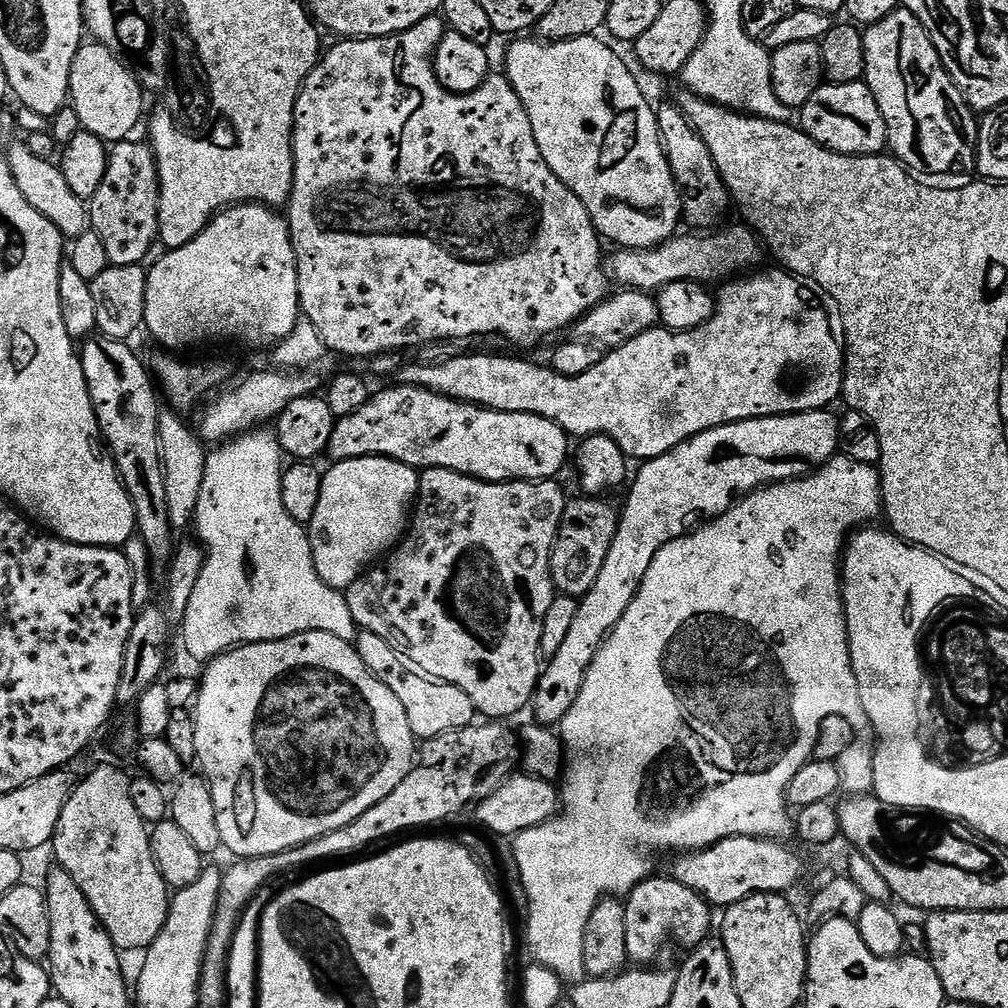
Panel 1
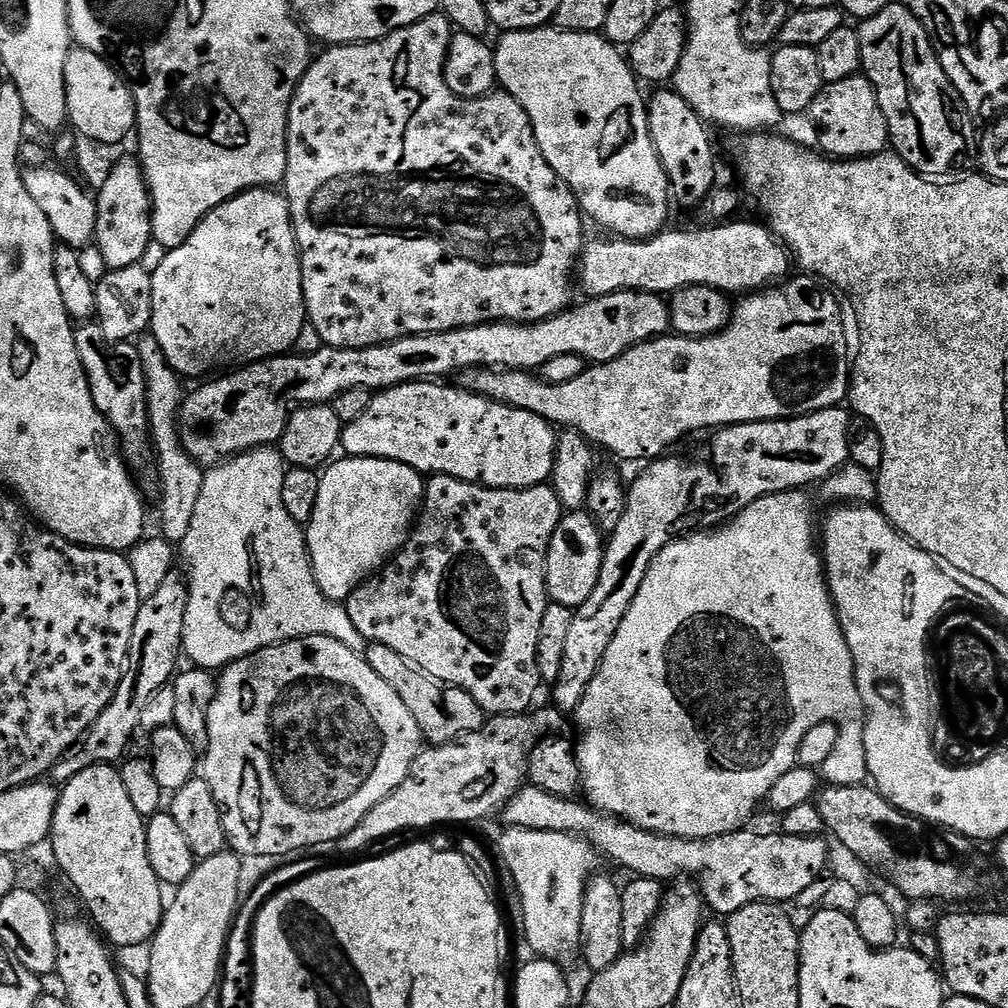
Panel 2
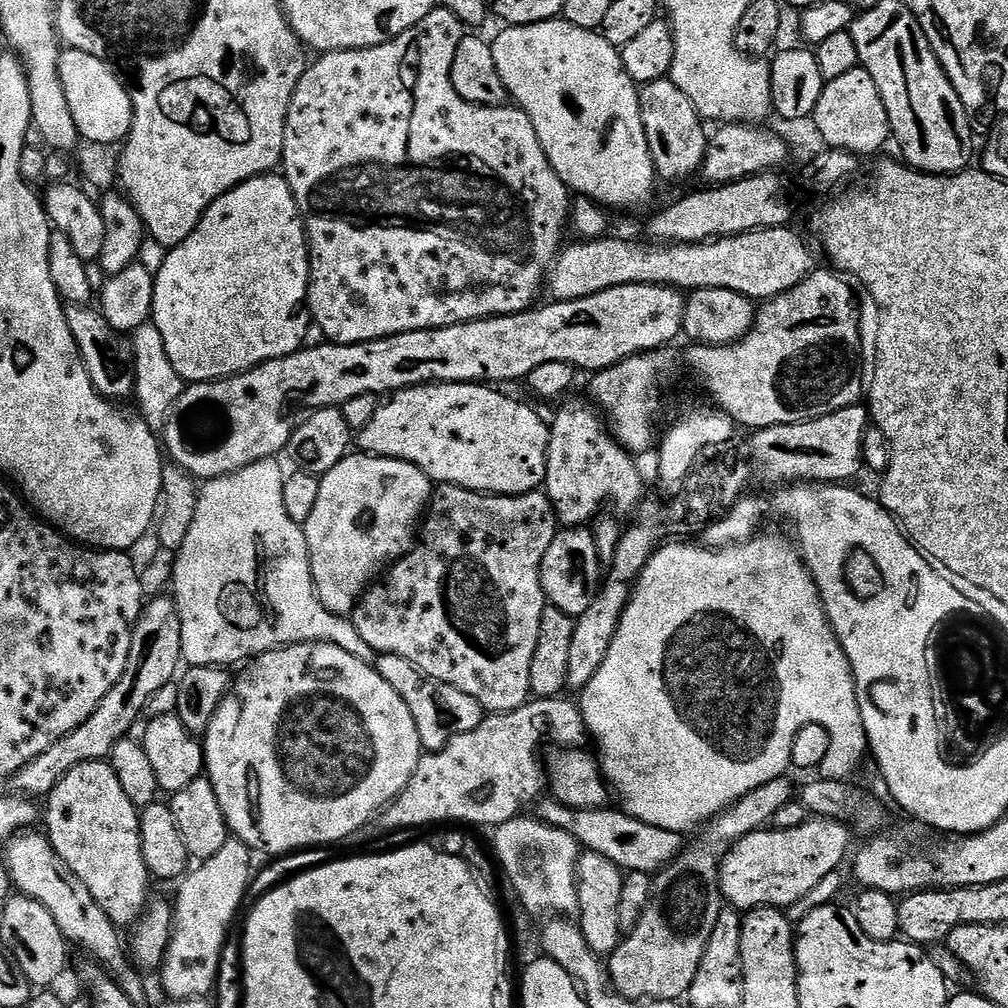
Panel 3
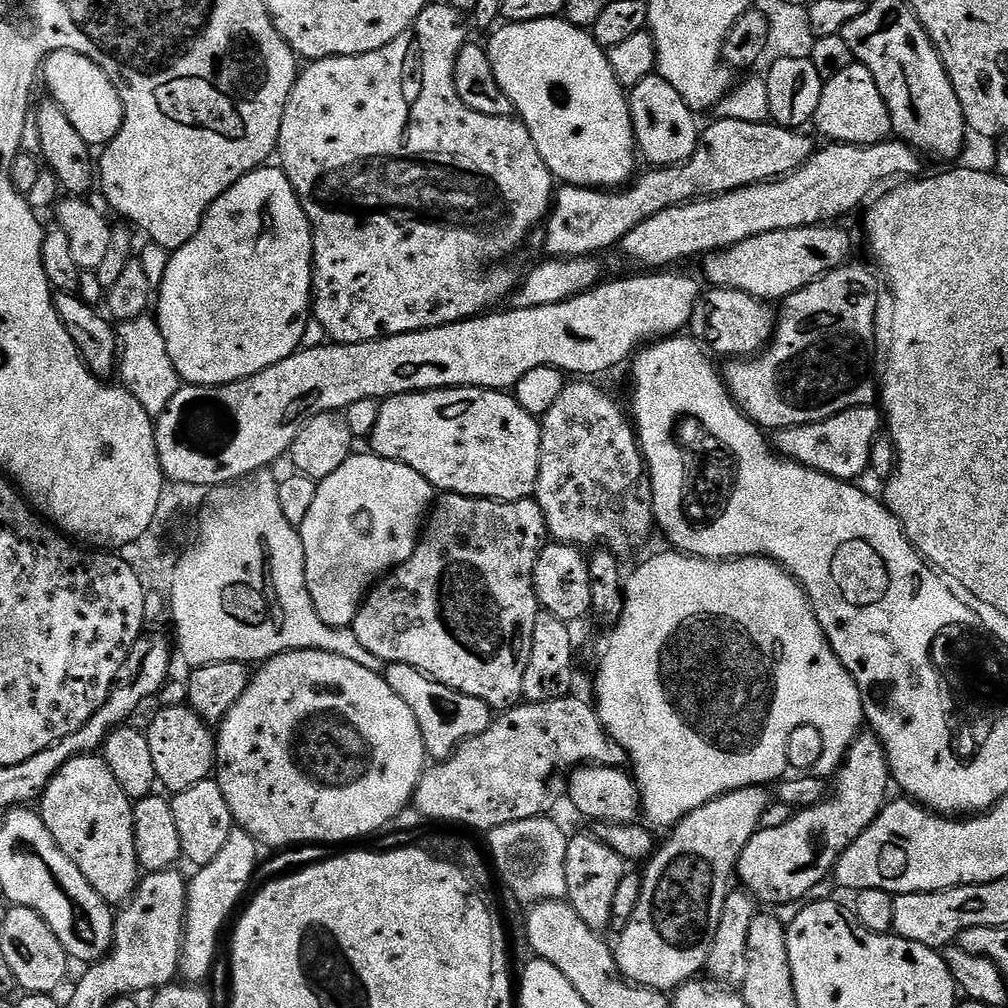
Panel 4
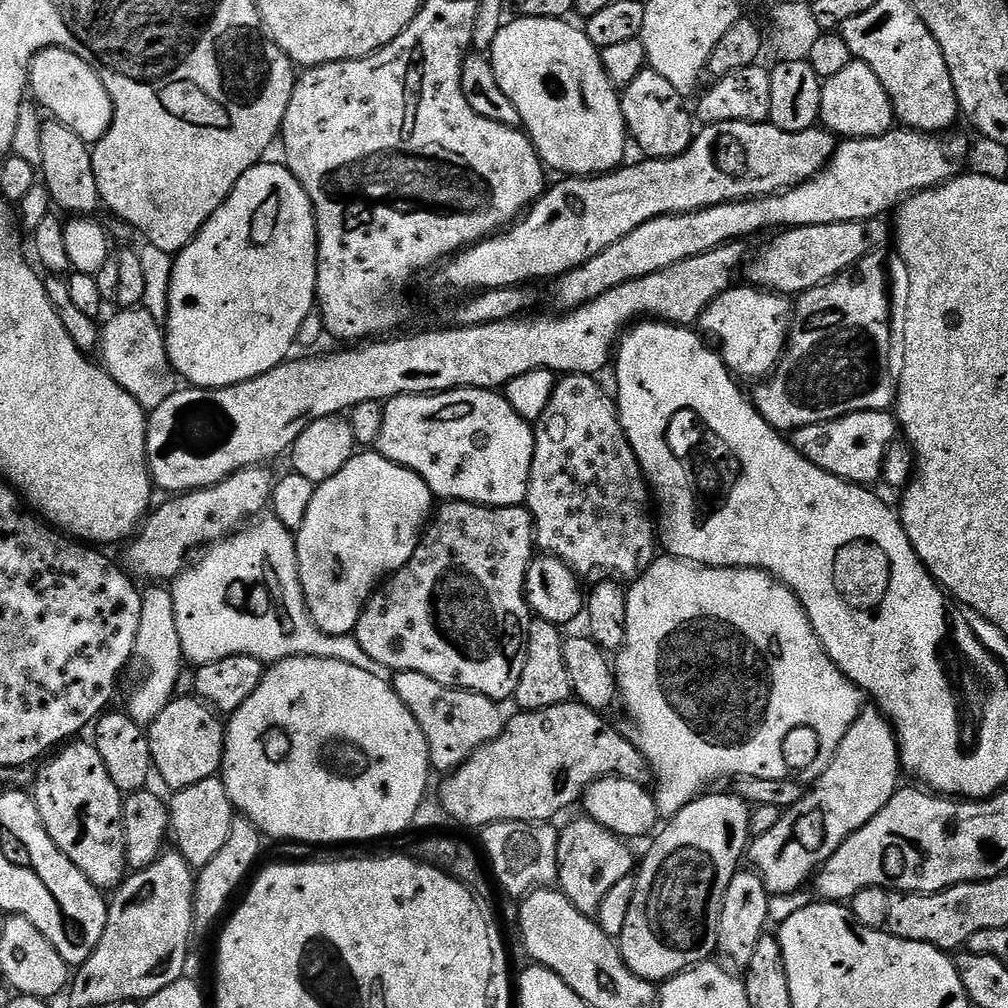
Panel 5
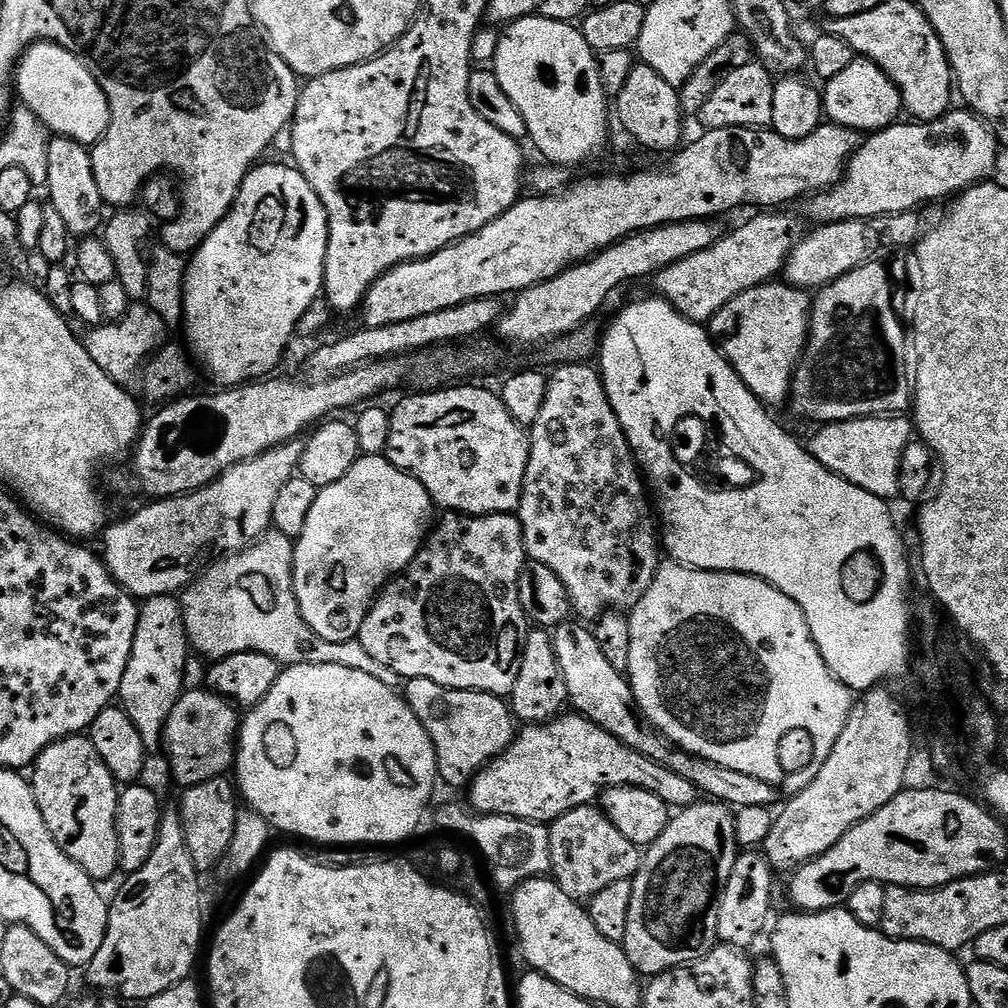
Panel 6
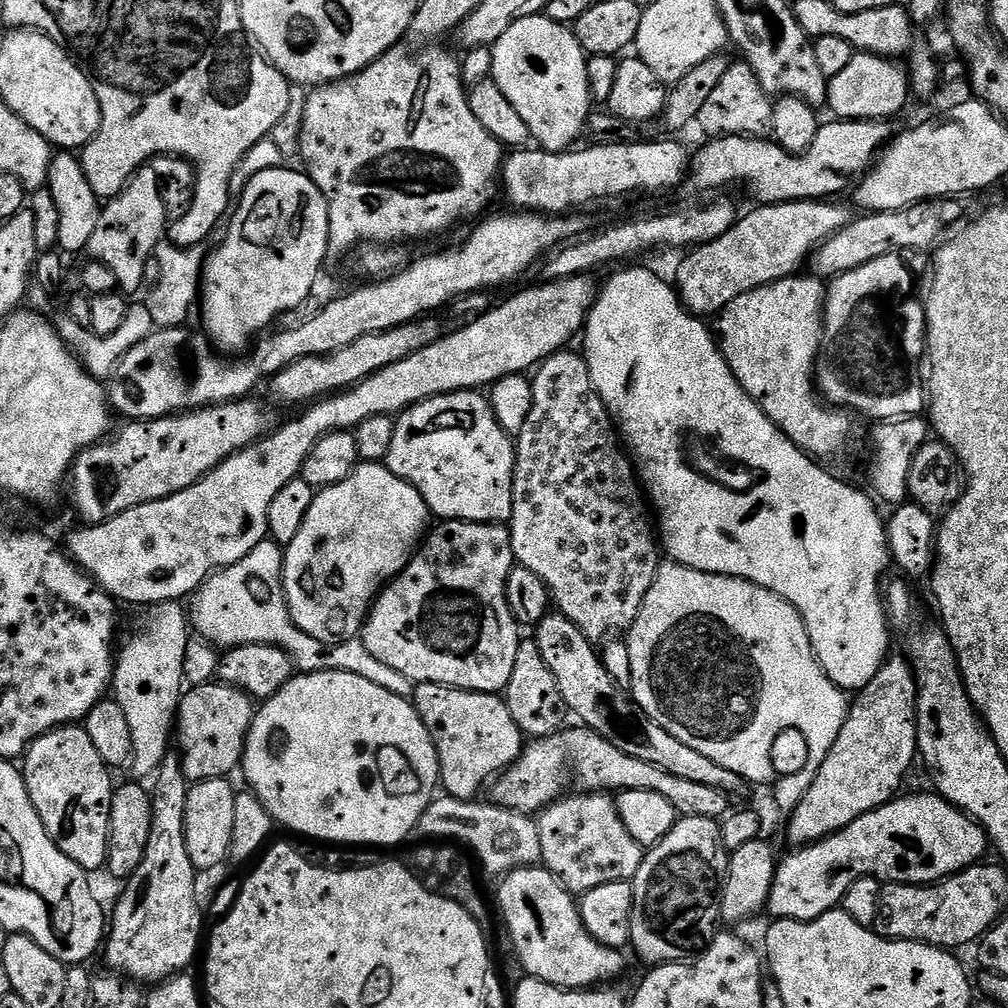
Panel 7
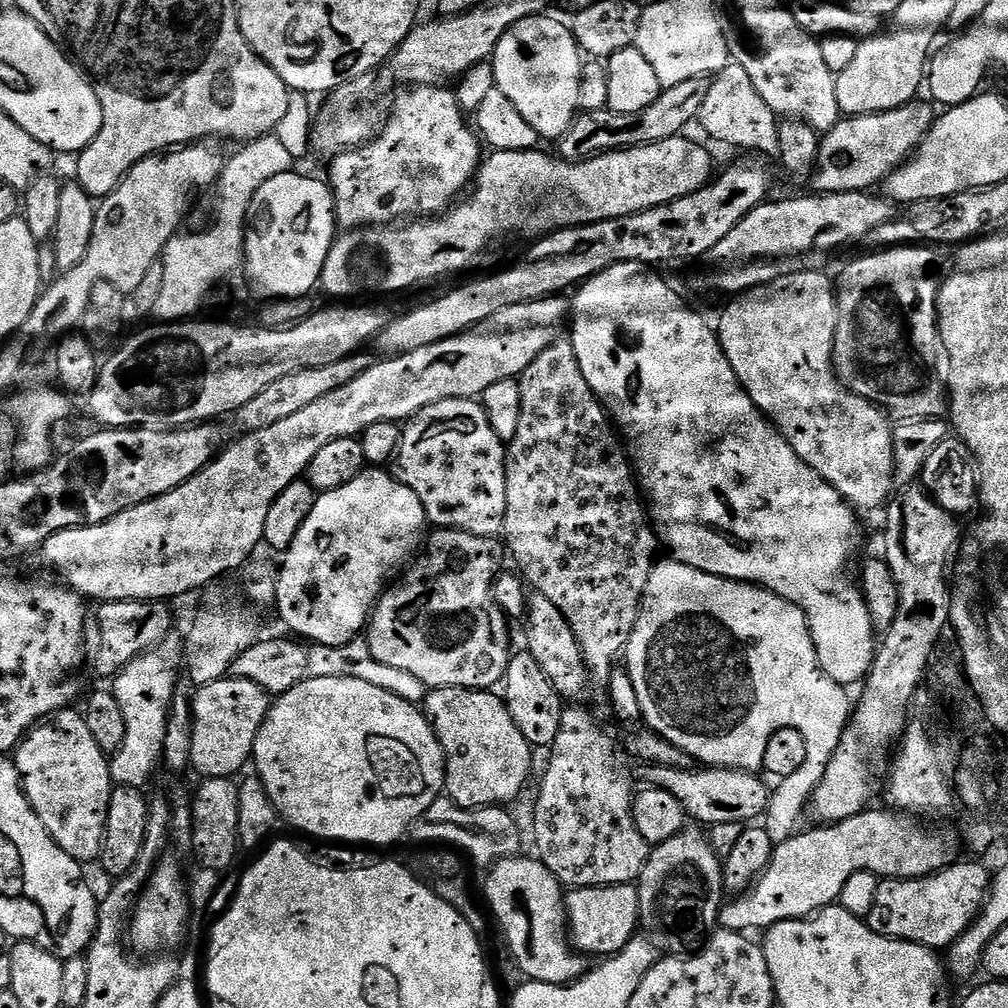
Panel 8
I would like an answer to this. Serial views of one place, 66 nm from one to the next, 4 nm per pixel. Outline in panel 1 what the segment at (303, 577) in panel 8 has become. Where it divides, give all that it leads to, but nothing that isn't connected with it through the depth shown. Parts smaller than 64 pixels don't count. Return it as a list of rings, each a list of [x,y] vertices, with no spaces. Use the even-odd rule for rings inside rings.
[[[363,456],[353,460],[338,460],[331,466],[333,468],[329,472],[323,473],[322,498],[318,498],[318,510],[314,510],[314,518],[312,523],[307,525],[306,531],[308,541],[312,543],[314,566],[322,582],[337,590],[347,590],[381,557],[391,553],[407,533],[416,498],[420,494],[420,472],[411,468],[409,464],[391,460],[388,456]]]

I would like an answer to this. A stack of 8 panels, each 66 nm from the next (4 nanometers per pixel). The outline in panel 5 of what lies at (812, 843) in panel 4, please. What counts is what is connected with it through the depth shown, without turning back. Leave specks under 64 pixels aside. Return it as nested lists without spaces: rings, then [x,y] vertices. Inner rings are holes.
[[[864,706],[842,738],[826,772],[801,795],[794,806],[783,809],[778,823],[766,834],[755,837],[747,849],[751,867],[764,879],[773,896],[788,896],[811,881],[831,858],[901,787],[900,744],[888,719],[875,706]]]

